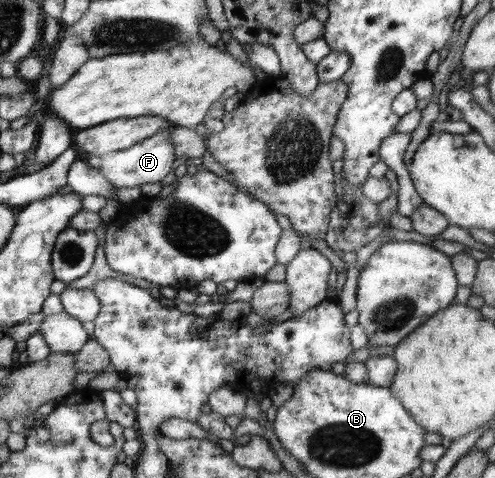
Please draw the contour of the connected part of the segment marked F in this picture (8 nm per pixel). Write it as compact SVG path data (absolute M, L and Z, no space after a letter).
M170 124L162 128L151 138L138 142L136 145L122 151L116 151L104 157L86 157L88 163L98 168L102 177L116 187L140 187L148 183L159 183L165 179L172 169L176 158L175 147L171 140L171 133L178 125Z

